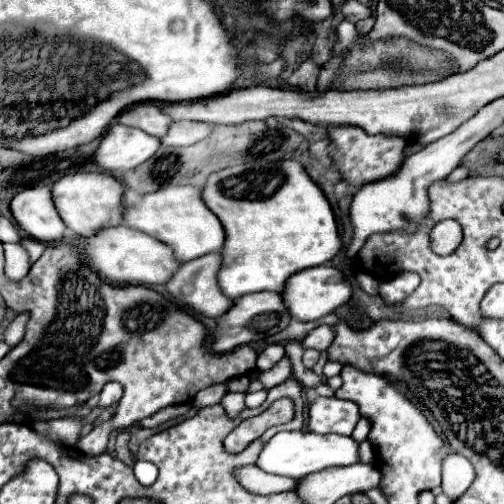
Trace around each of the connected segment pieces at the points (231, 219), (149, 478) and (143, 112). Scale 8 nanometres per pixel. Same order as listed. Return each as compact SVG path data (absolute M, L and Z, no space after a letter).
M280 158L274 164L262 164L262 160L254 162L250 164L250 176L248 164L214 172L204 186L204 202L214 214L218 214L226 230L220 288L232 300L250 292L264 292L264 290L282 292L292 274L330 262L342 248L336 216L328 198L324 196L320 186L306 174L302 164L296 160Z
M138 460L134 464L134 476L142 486L150 486L156 482L158 478L158 468L152 462L142 462Z
M144 102L144 104L136 104L128 108L126 112L122 112L118 122L124 122L126 126L136 126L140 130L146 130L152 136L162 138L168 132L172 118L158 104Z

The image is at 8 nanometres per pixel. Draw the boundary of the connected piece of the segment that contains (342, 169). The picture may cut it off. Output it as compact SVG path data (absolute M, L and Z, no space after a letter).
M352 126L344 128L334 128L332 132L332 142L338 146L340 154L336 156L338 172L350 186L362 186L372 180L380 180L390 176L392 172L398 170L398 166L404 160L404 148L406 140L404 138L384 138L384 136L370 136L364 134L364 130L356 130Z

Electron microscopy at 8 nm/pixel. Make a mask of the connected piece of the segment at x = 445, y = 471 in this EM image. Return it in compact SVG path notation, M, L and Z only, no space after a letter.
M448 454L442 466L442 490L450 500L458 500L472 484L472 464L460 454Z

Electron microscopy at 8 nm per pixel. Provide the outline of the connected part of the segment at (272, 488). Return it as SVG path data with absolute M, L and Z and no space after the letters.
M246 466L236 470L236 476L242 486L250 488L256 494L272 494L272 492L284 492L284 490L294 490L298 480L286 478L286 476L274 476L258 466Z

